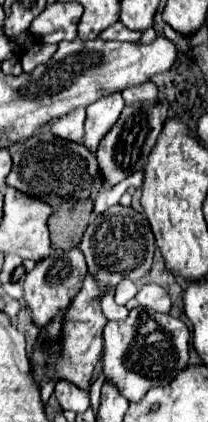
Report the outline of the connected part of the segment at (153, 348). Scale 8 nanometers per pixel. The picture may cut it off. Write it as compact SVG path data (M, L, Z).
M114 291L104 294L102 310L108 320L122 320L122 322L108 322L102 332L104 338L102 374L104 380L112 382L128 402L138 402L150 388L166 386L182 368L186 368L190 332L182 320L170 314L154 312L150 308L138 306L128 314L124 306L118 306L114 302L114 294Z

